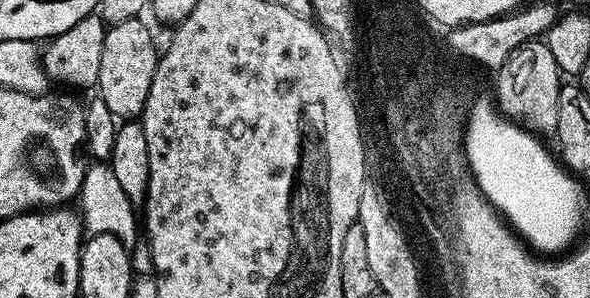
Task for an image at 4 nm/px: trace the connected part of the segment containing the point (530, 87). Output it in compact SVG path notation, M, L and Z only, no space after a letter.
M532 41L520 45L508 57L505 65L499 67L494 79L494 102L508 120L518 121L536 132L553 133L557 129L557 101L561 101L561 72L557 69L557 61L553 61L553 53L549 53L546 42Z

